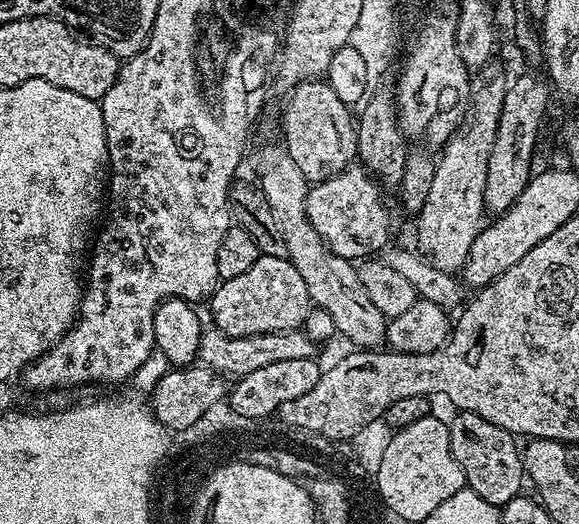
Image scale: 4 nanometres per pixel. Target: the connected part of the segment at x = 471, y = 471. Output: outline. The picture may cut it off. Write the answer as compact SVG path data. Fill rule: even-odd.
M463 411L451 418L448 430L450 431L450 451L462 467L464 484L473 489L486 503L502 507L510 503L510 499L521 496L523 485L526 485L524 458L521 446L513 434L506 432L502 427L482 419L482 415L465 413Z

